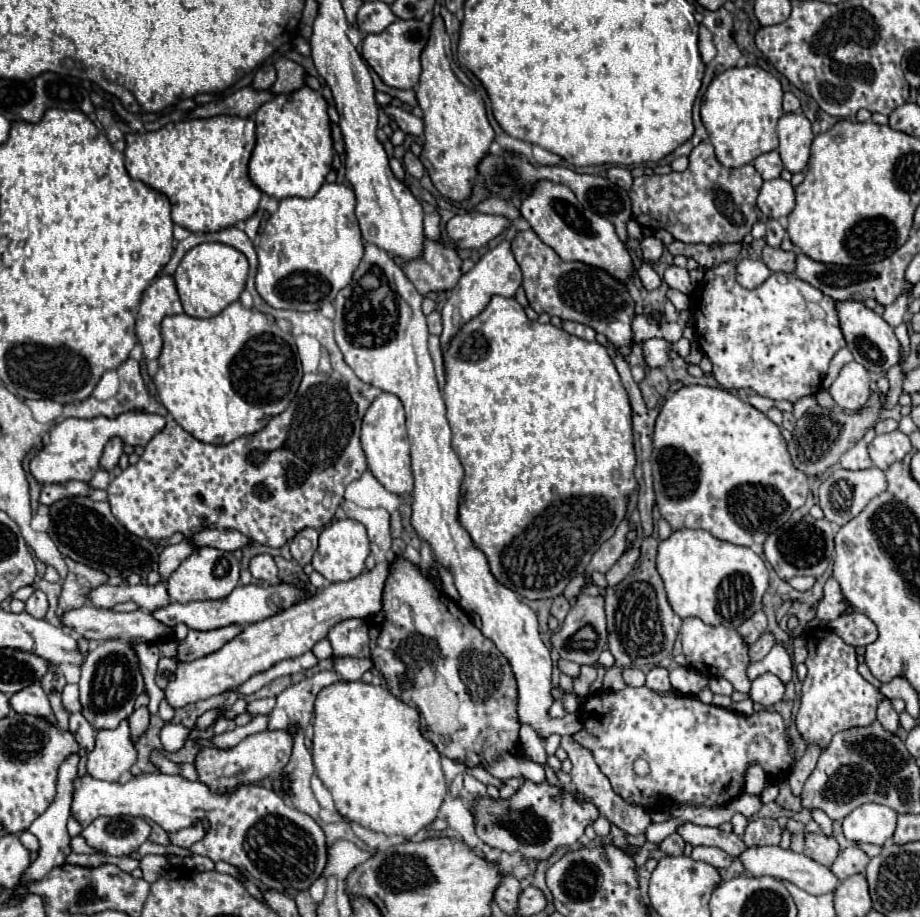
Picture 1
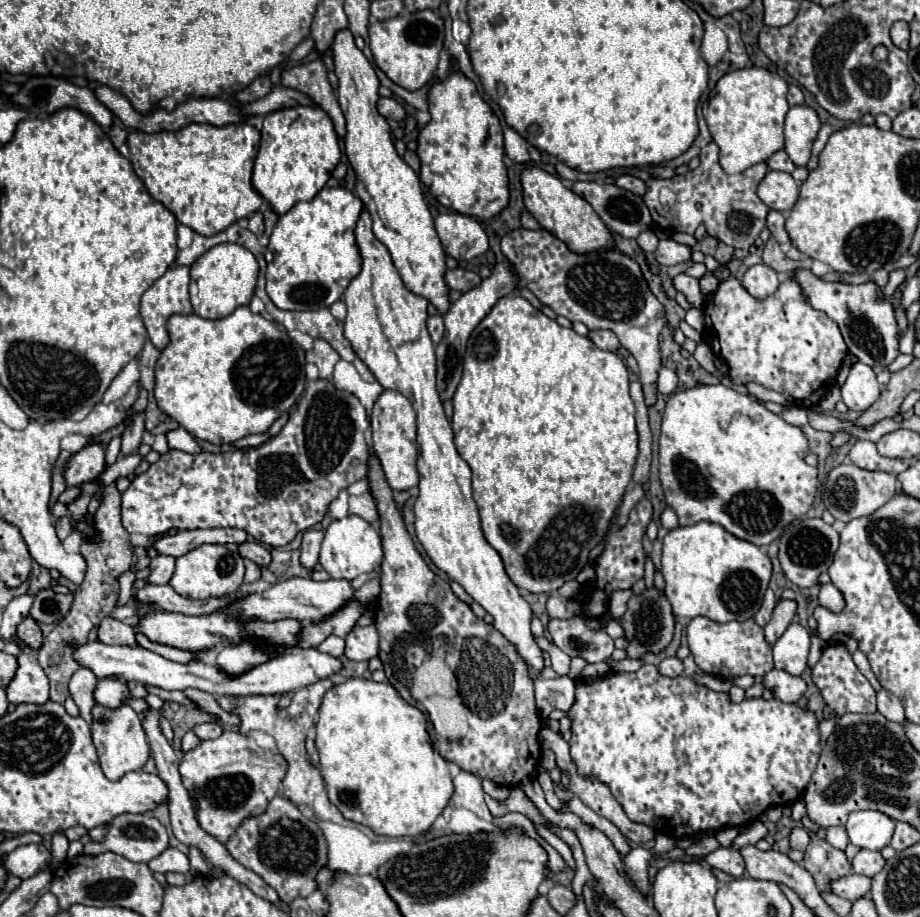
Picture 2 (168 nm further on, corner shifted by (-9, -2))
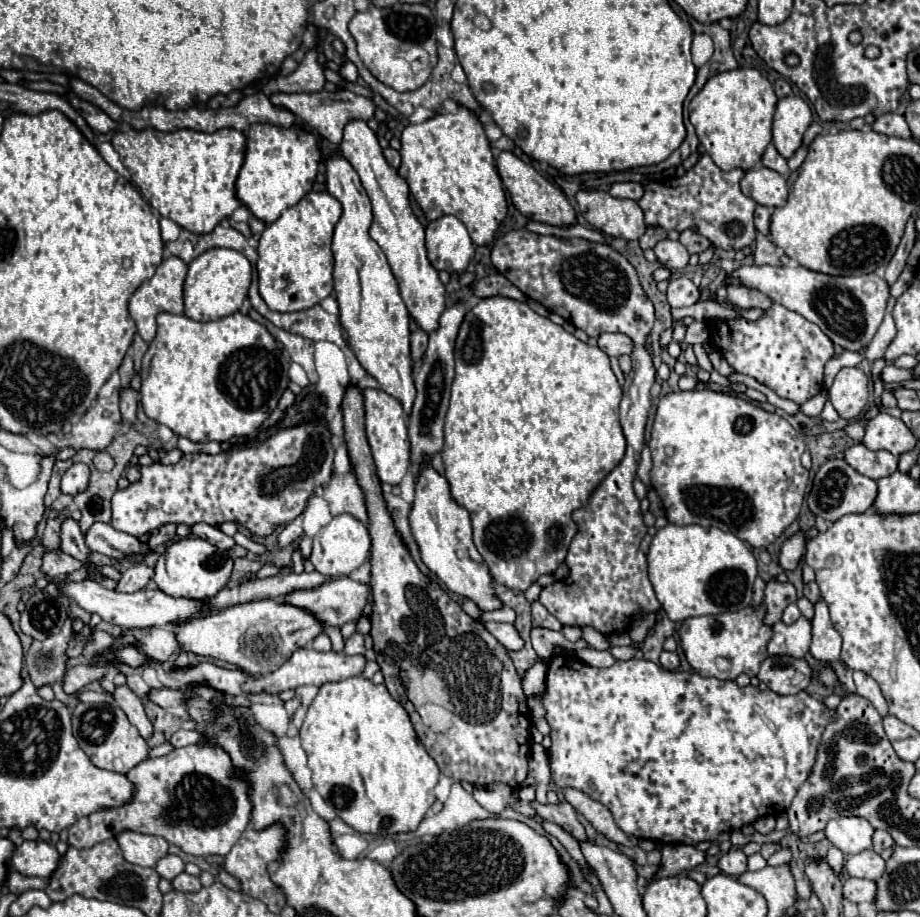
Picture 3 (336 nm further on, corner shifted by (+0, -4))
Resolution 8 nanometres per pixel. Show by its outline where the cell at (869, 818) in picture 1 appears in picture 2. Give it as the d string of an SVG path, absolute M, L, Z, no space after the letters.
M865 809L865 811L853 811L849 815L849 821L845 823L845 829L849 833L849 841L861 849L873 849L879 851L885 845L889 845L893 831L895 831L895 819L881 811Z

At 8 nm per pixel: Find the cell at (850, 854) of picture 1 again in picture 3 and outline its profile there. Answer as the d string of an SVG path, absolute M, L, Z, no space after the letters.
M872 849L860 851L846 859L846 871L850 877L864 877L864 879L878 879L886 869L886 861L874 853Z

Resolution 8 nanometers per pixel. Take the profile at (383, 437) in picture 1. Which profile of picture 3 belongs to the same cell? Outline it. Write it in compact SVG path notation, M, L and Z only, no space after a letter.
M364 389L364 407L366 407L366 437L374 455L376 475L382 483L398 485L410 467L410 441L402 405L380 389Z

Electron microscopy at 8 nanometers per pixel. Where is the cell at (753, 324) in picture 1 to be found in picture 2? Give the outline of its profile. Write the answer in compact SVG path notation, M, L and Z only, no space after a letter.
M729 277L707 299L703 315L705 341L727 363L731 383L747 385L755 381L799 407L817 405L827 395L847 357L847 345L837 323L809 305L795 279L783 279L773 295L755 299L737 277Z

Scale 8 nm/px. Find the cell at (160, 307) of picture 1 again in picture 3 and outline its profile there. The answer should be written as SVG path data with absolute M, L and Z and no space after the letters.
M166 257L154 277L150 281L144 281L136 291L134 295L130 297L130 303L128 303L128 311L130 311L130 317L134 319L136 323L137 333L140 333L140 337L150 343L156 335L156 315L160 311L168 311L168 313L182 313L184 311L184 301L182 301L182 287L184 287L184 279L186 279L186 271L188 271L188 265L180 259L180 257Z

